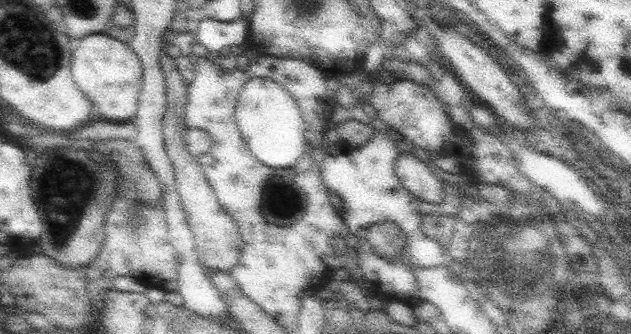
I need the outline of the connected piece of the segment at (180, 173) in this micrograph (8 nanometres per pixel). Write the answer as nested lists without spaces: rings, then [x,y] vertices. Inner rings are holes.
[[[162,38],[162,58],[160,58],[160,66],[164,72],[164,82],[166,82],[166,112],[164,112],[164,152],[172,164],[174,170],[174,180],[176,180],[176,188],[180,194],[180,204],[182,204],[182,212],[186,216],[188,228],[194,234],[194,248],[198,254],[198,260],[202,264],[204,276],[210,278],[210,274],[216,272],[226,272],[230,274],[232,268],[236,266],[236,262],[240,260],[240,252],[242,252],[242,236],[240,230],[234,222],[234,218],[230,214],[226,214],[222,210],[222,206],[218,204],[218,198],[212,190],[212,186],[206,182],[206,176],[200,168],[200,162],[196,160],[196,156],[188,154],[186,148],[186,124],[184,124],[184,110],[186,110],[186,102],[188,102],[188,86],[180,74],[180,70],[176,68],[176,60],[168,54],[168,42],[166,38]]]

